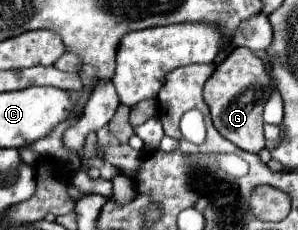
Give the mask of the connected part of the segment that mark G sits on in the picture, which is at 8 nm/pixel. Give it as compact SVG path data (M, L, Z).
M246 47L234 49L214 71L214 75L204 85L204 101L210 107L212 123L222 137L232 141L236 147L258 153L264 147L262 135L262 109L274 91L272 79L262 63L262 59L254 57L254 53Z

